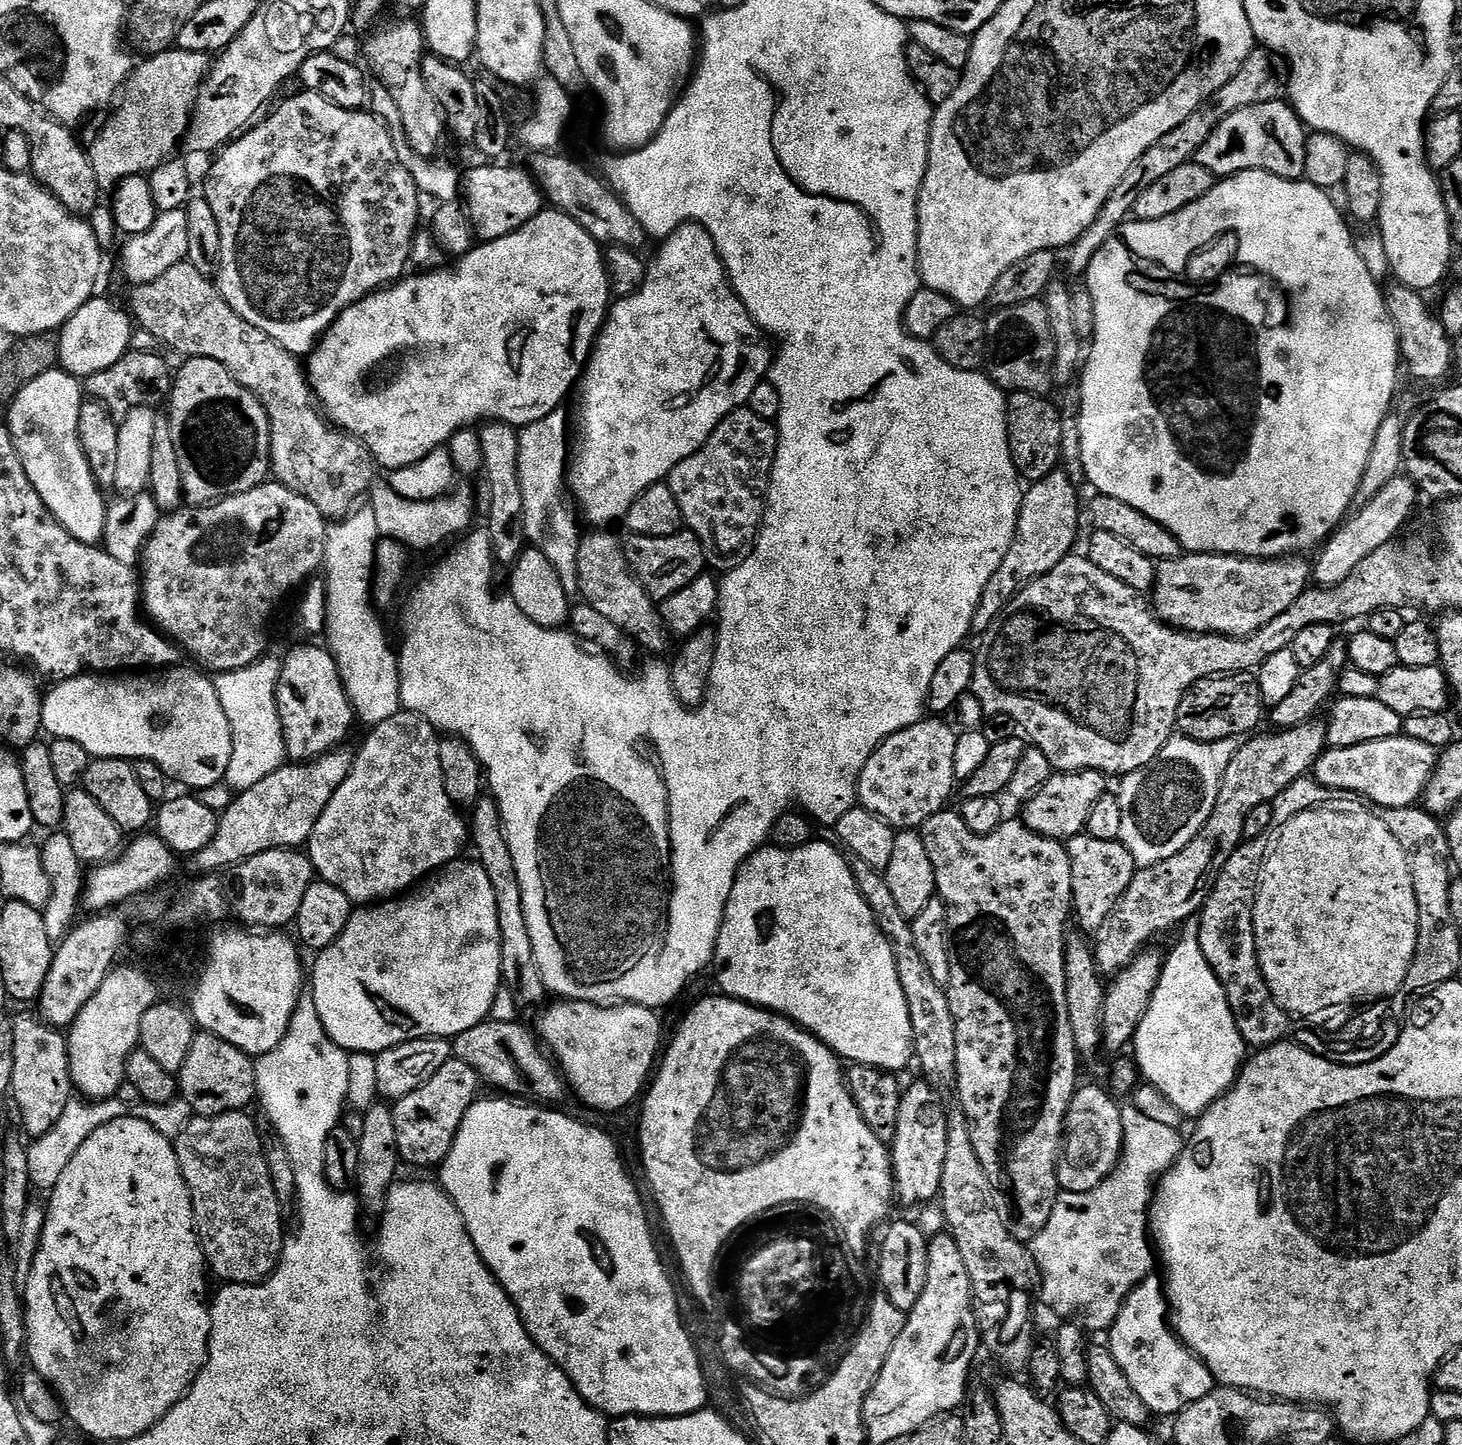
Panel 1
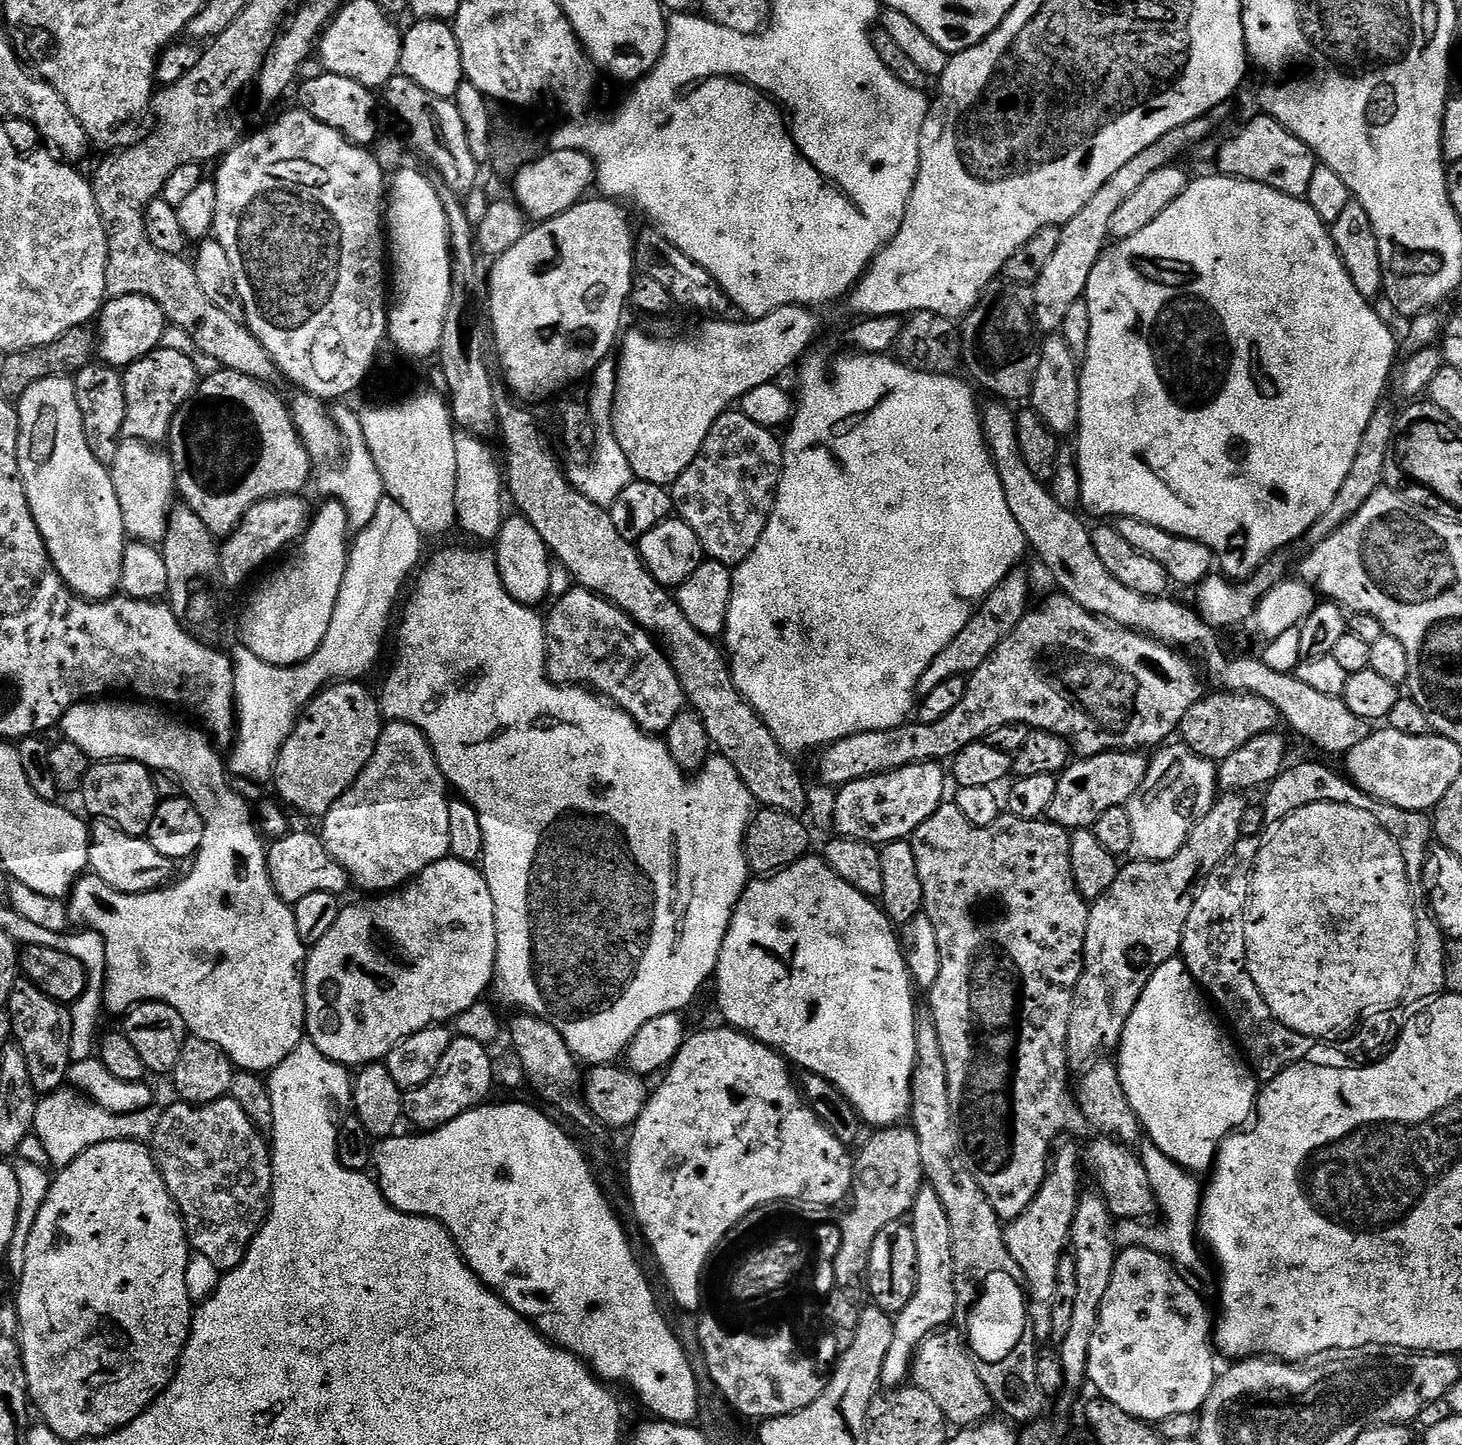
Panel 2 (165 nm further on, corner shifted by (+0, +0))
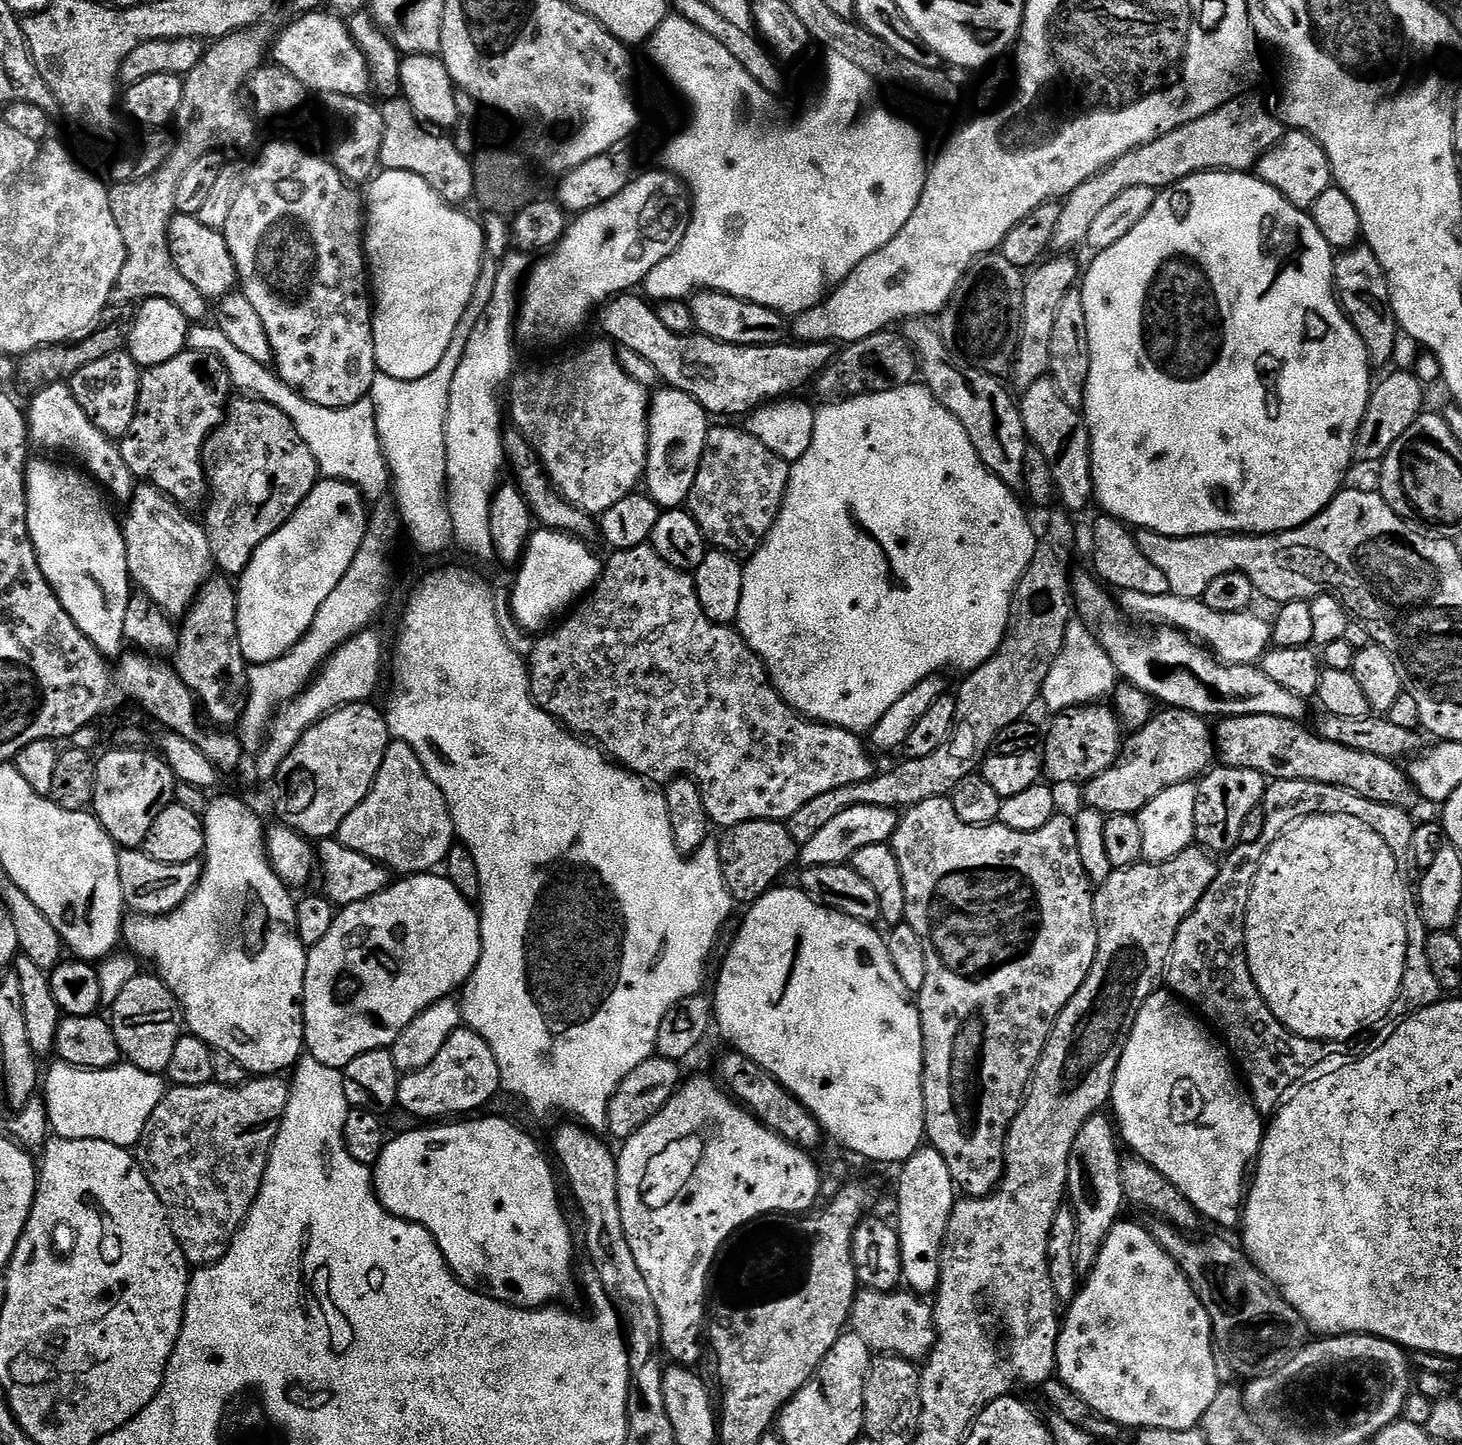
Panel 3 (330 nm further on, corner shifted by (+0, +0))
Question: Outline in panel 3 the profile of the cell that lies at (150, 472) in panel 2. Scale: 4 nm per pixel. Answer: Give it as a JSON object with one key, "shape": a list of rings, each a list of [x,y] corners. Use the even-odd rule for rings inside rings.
{"shape":[[[139,483],[137,488],[132,494],[132,499],[128,502],[128,517],[123,517],[122,527],[124,529],[124,541],[128,549],[126,550],[126,562],[128,563],[128,574],[129,577],[139,591],[146,593],[150,598],[154,598],[154,602],[158,602],[158,606],[162,606],[162,610],[168,616],[173,618],[183,617],[184,613],[192,607],[196,595],[200,592],[200,588],[205,584],[214,572],[214,565],[212,563],[212,551],[210,550],[210,542],[206,538],[203,527],[199,523],[196,524],[191,520],[189,513],[185,509],[181,508],[180,505],[173,503],[171,499],[164,492],[160,492],[156,487],[151,484]]]}

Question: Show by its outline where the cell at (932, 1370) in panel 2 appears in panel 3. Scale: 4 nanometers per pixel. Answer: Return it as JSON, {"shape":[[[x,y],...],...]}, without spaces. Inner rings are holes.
{"shape":[[[911,1290],[857,1291],[850,1324],[876,1354],[891,1354],[913,1362],[924,1362],[936,1347],[933,1305]]]}

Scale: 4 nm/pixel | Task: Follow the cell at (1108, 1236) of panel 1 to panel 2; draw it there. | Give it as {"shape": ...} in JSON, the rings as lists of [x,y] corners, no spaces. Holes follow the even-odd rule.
{"shape":[[[1151,1142],[1145,1143],[1139,1149],[1138,1157],[1144,1164],[1146,1178],[1150,1178],[1159,1215],[1161,1217],[1164,1215],[1164,1224],[1158,1225],[1157,1228],[1147,1228],[1149,1225],[1144,1222],[1124,1222],[1118,1228],[1119,1239],[1125,1245],[1145,1248],[1158,1253],[1159,1256],[1167,1256],[1177,1269],[1185,1273],[1192,1272],[1200,1264],[1201,1245],[1198,1243],[1198,1233],[1202,1184],[1196,1181],[1199,1179],[1193,1173],[1178,1166],[1178,1162],[1166,1158],[1166,1154],[1162,1154],[1162,1150],[1158,1150],[1158,1146],[1154,1146]]]}

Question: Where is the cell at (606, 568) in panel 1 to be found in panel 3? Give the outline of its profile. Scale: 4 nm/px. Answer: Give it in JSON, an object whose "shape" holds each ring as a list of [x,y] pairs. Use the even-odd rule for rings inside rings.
{"shape":[[[508,430],[503,433],[504,441],[504,459],[507,467],[512,467],[514,483],[519,488],[524,500],[528,503],[535,521],[543,528],[549,531],[566,532],[581,538],[589,538],[588,536],[596,536],[598,532],[598,524],[589,513],[584,512],[580,508],[569,502],[562,496],[557,488],[554,487],[552,481],[548,479],[548,475],[544,473],[544,466],[541,464],[538,454],[530,446],[530,442],[521,432]]]}

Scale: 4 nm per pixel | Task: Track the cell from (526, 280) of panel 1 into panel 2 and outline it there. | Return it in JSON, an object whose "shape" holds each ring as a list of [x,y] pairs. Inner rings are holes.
{"shape":[[[585,198],[570,210],[563,212],[561,216],[539,221],[535,226],[529,227],[524,236],[518,238],[517,244],[510,246],[510,250],[506,250],[506,254],[495,257],[494,263],[490,268],[486,291],[488,291],[488,312],[492,315],[490,332],[494,337],[494,352],[495,355],[496,352],[500,355],[500,364],[504,367],[504,380],[508,383],[509,388],[507,388],[507,391],[517,401],[523,402],[528,406],[533,406],[532,404],[538,403],[539,400],[550,399],[555,392],[560,392],[563,388],[570,387],[575,380],[580,380],[583,376],[585,378],[591,377],[598,365],[604,359],[613,355],[614,349],[622,336],[620,319],[624,316],[624,304],[626,308],[632,295],[634,231],[632,232],[632,224],[628,221],[629,209],[627,207],[621,206],[617,201],[607,198],[592,199]]]}

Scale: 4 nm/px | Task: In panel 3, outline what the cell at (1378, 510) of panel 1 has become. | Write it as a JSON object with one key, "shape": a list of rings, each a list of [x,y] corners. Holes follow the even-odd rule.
{"shape":[[[1137,592],[1123,593],[1119,597],[1118,604],[1129,617],[1157,620],[1155,622],[1157,625],[1187,632],[1201,645],[1207,646],[1212,655],[1224,661],[1225,664],[1256,664],[1272,644],[1271,623],[1267,619],[1264,621],[1262,617],[1255,616],[1255,611],[1252,610],[1222,614],[1218,610],[1210,610],[1210,606],[1206,606],[1203,599],[1183,600],[1182,597],[1171,594],[1151,596]]]}

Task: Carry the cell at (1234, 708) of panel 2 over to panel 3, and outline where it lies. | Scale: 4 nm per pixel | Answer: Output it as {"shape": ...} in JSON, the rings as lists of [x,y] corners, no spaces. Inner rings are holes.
{"shape":[[[1266,714],[1225,716],[1214,728],[1214,752],[1223,767],[1258,770],[1269,781],[1322,782],[1326,786],[1357,792],[1362,798],[1370,798],[1370,802],[1382,802],[1382,806],[1398,806],[1405,810],[1415,806],[1418,801],[1416,787],[1397,761],[1366,754],[1366,750],[1350,750],[1350,746],[1330,742],[1304,726],[1294,720]]]}

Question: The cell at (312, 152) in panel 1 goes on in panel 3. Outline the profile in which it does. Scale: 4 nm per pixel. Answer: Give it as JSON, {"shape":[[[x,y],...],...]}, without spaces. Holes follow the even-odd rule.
{"shape":[[[284,140],[266,145],[264,157],[243,173],[244,185],[222,231],[234,258],[239,287],[266,326],[274,371],[310,402],[345,408],[371,393],[378,374],[372,333],[374,301],[364,258],[366,204],[335,164],[320,156]]]}

